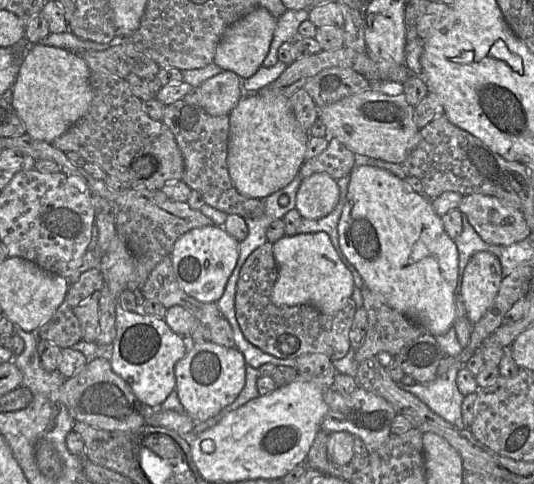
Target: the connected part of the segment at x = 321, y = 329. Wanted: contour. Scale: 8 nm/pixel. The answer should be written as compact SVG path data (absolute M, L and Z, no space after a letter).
M266 242L254 250L243 264L236 287L235 313L245 338L263 352L281 359L296 359L304 354L322 353L331 361L343 358L351 348L349 331L356 312L356 305L350 297L333 316L320 312L309 304L276 306L271 301L271 292L278 278L278 266L273 254L273 244Z

